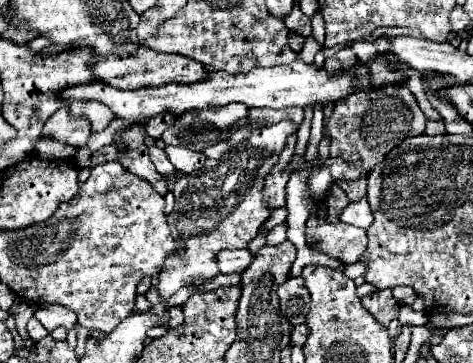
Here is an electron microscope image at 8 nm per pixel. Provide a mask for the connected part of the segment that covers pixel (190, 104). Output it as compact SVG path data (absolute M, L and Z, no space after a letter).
M294 60L288 66L274 66L274 68L254 68L250 72L210 72L202 82L192 84L164 84L158 88L136 88L136 90L118 90L102 82L90 82L82 86L66 86L62 90L62 100L66 100L66 106L70 102L82 100L82 102L102 102L108 106L116 118L130 120L132 124L144 124L146 120L158 116L158 114L174 114L180 116L190 110L204 110L214 106L226 106L230 102L242 102L248 108L288 108L288 106L300 106L320 102L338 102L340 98L348 96L352 92L354 82L354 68L348 72L340 72L336 76L330 76L326 70L316 70L314 66L304 64L302 60Z

